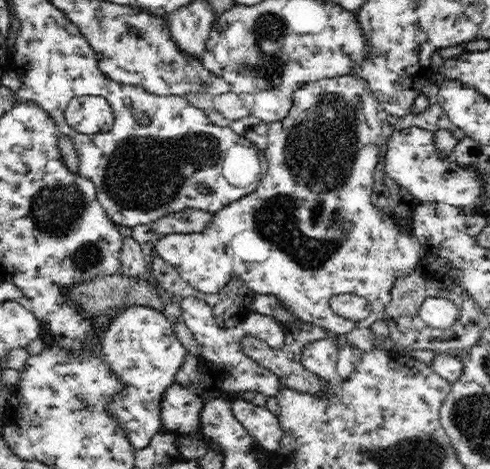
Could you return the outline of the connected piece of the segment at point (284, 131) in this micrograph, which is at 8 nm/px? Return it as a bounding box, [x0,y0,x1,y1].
[154,75,426,338]

